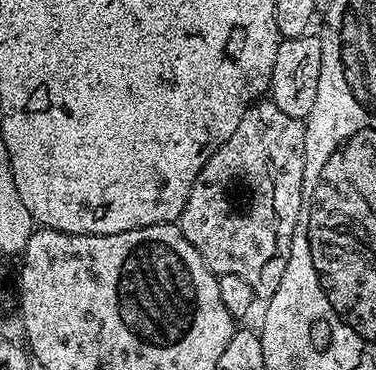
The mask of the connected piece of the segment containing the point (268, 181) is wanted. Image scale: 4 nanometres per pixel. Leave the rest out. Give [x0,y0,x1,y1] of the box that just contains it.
[176,98,305,302]

